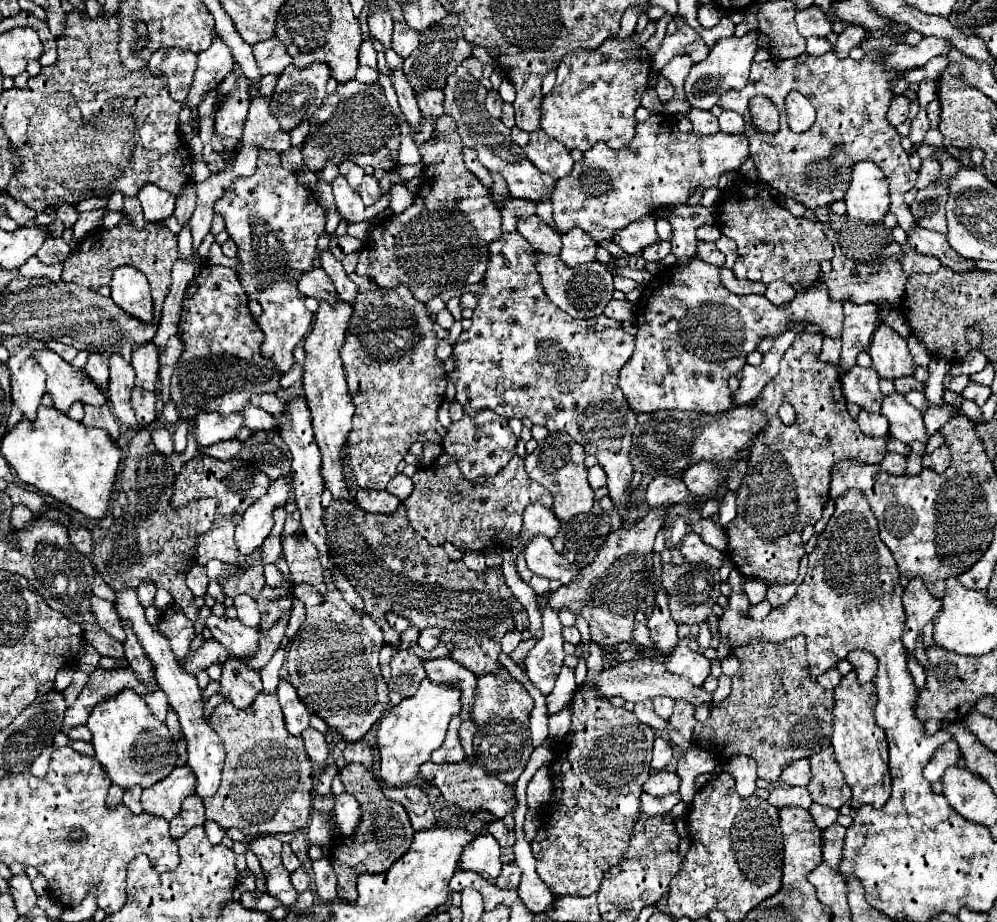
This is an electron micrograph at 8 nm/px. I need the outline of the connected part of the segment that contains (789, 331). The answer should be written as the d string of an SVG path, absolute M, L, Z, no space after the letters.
M793 324L793 328L785 328L783 336L777 336L777 340L773 342L773 348L763 356L763 364L761 366L749 366L749 364L745 364L741 386L739 386L737 394L735 394L735 404L733 406L751 404L759 396L759 392L765 388L765 384L773 376L777 376L781 356L793 344L795 336L805 330L805 326L807 324Z

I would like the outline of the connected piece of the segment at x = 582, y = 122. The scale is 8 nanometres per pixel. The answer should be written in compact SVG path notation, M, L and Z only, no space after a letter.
M609 38L605 40L597 50L573 50L567 52L567 56L561 60L557 70L557 82L551 94L543 98L543 116L541 116L541 128L563 142L569 150L589 150L597 142L605 142L609 148L621 150L627 148L635 136L635 110L641 106L641 94L647 90L649 80L649 68L651 68L651 56L647 50L633 40L619 40Z

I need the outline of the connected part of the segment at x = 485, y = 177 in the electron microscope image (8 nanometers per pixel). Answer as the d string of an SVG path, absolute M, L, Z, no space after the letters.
M463 148L463 162L465 162L465 166L481 180L481 184L483 184L487 190L491 190L491 186L493 186L491 174L489 174L489 170L477 160L477 152L473 152L471 148Z

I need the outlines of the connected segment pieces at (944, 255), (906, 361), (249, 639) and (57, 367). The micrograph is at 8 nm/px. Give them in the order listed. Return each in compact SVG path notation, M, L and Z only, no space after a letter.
M915 226L909 232L909 246L913 250L917 250L919 254L925 256L935 256L939 258L939 262L947 268L951 268L953 272L973 272L979 270L975 266L973 260L967 260L963 256L959 256L949 244L947 244L947 236L945 234L937 234L933 230L925 230Z
M877 326L869 346L873 368L881 378L895 380L913 372L913 358L907 350L907 342L891 326Z
M211 614L203 626L213 630L213 636L233 654L251 658L257 652L257 640L259 640L259 630L249 628L241 624L237 618L227 618L227 616L215 616Z
M53 350L35 352L35 360L47 374L47 392L51 394L55 408L59 408L63 414L67 414L67 410L75 402L91 406L103 406L107 402L93 380L89 380L69 362L59 358Z

